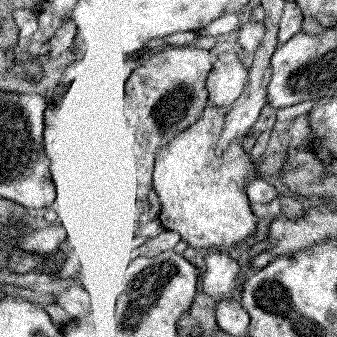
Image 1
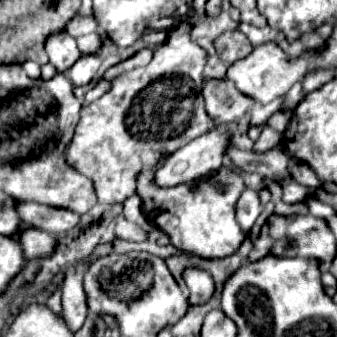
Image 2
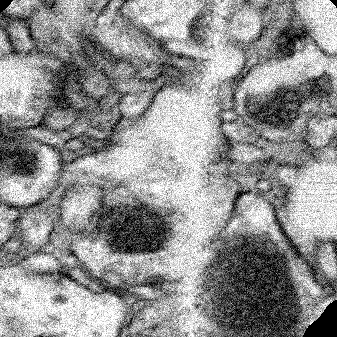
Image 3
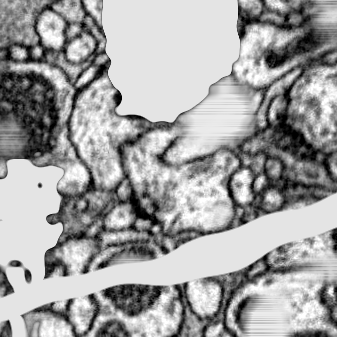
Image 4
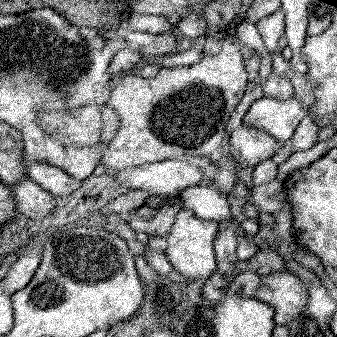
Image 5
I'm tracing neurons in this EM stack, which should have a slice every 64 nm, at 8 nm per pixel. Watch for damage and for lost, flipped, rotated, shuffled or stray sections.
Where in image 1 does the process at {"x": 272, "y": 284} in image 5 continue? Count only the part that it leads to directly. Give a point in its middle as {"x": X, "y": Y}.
{"x": 333, "y": 221}

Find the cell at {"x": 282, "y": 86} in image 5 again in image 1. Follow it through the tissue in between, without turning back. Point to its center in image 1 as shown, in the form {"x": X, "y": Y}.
{"x": 251, "y": 36}

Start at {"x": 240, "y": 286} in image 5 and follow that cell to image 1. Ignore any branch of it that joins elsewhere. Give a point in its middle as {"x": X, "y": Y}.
{"x": 292, "y": 209}

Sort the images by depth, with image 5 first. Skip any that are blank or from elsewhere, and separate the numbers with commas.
5, 2, 4, 3, 1

